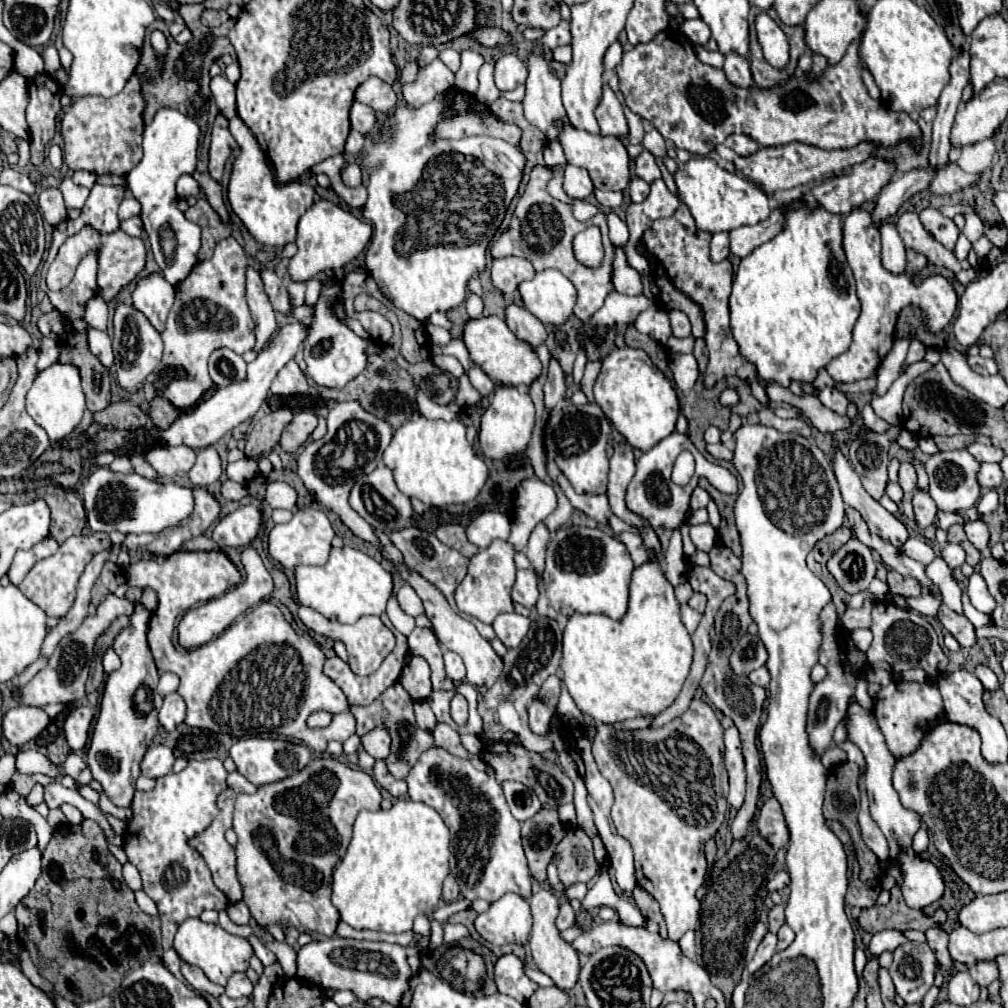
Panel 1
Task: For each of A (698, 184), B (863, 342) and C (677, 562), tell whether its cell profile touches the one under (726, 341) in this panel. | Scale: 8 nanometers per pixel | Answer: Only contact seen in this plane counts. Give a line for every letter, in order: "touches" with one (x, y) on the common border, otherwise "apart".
A: touches (694, 219)
B: apart
C: apart

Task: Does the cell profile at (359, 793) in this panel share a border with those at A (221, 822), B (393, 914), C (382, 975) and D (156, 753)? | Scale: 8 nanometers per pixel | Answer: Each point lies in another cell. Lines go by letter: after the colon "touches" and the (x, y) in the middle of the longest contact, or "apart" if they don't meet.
A: touches (236, 873)
B: touches (343, 857)
C: touches (327, 937)
D: apart

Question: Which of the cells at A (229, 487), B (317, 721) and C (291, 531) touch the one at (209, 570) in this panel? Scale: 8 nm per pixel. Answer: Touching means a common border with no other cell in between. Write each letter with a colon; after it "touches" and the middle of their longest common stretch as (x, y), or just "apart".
A: apart
B: touches (321, 727)
C: apart

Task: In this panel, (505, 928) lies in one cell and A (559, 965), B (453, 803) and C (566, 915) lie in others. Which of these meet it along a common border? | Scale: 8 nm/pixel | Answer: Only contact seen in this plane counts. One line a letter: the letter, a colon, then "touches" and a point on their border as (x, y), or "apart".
A: touches (532, 922)
B: touches (511, 892)
C: apart

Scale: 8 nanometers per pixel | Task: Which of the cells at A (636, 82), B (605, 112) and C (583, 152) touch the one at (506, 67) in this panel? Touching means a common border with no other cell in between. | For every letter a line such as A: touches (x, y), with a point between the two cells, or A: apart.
A: apart
B: apart
C: apart

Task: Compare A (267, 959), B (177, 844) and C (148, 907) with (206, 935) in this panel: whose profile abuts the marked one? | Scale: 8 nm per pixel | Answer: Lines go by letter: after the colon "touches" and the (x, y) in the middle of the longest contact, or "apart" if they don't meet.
A: touches (251, 946)
B: touches (178, 926)
C: apart

